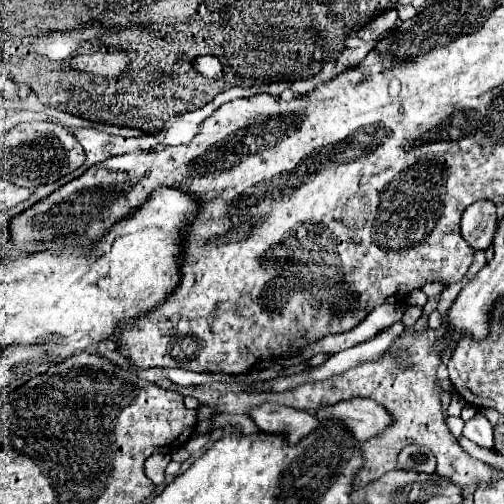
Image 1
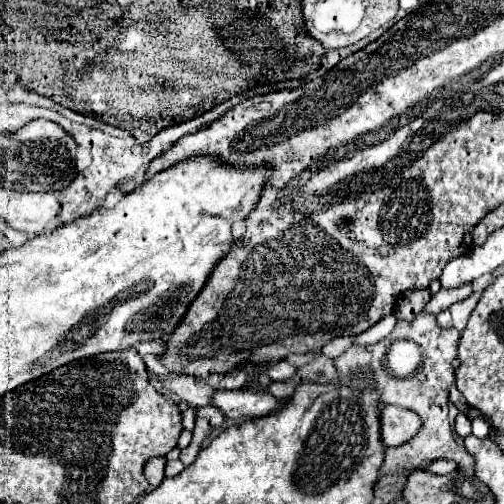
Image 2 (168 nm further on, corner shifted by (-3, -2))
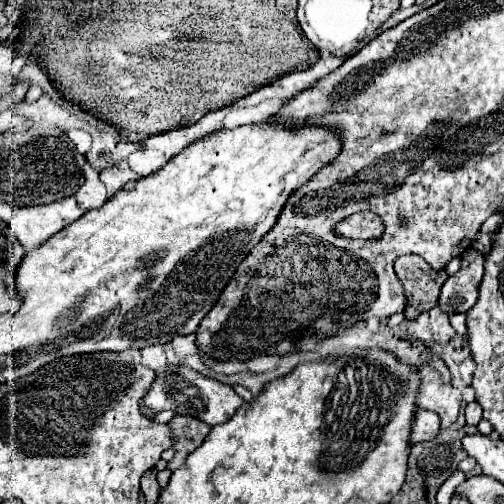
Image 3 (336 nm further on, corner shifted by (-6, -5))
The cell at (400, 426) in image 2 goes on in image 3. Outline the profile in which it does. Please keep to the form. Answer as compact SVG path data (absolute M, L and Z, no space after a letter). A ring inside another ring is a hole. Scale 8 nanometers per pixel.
M418 410L412 426L412 444L416 442L430 442L440 432L440 416L436 412Z

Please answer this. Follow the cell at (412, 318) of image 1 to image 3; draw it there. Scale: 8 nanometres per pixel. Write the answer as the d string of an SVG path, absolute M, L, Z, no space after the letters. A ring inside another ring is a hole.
M468 250L464 258L468 260L468 266L452 274L442 286L438 306L448 314L468 312L478 298L478 288L484 272L484 256L476 254L474 250Z

